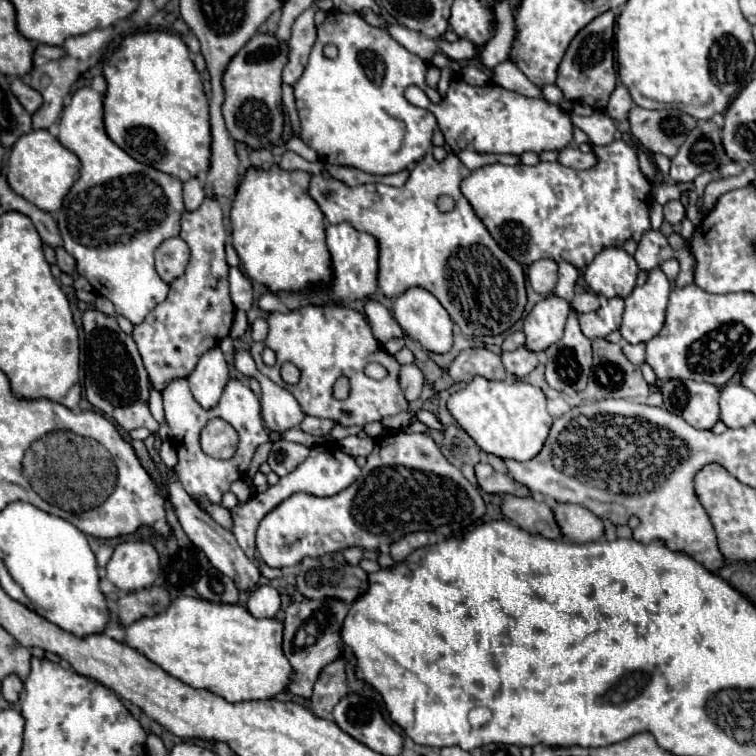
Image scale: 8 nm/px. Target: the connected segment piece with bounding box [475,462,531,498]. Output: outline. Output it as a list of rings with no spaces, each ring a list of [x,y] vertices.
[[[479,462],[475,464],[475,476],[479,482],[479,488],[487,494],[513,494],[513,496],[521,496],[521,498],[529,498],[531,492],[527,486],[519,484],[517,480],[513,480],[509,474],[499,474],[493,470],[491,464],[487,462]]]

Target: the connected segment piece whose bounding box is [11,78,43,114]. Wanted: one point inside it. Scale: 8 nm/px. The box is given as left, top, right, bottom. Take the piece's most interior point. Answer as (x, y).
(30, 99)

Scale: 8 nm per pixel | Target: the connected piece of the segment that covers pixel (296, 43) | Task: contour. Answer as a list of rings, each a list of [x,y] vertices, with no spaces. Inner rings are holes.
[[[301,14],[291,26],[291,42],[289,42],[289,62],[283,68],[283,82],[295,84],[307,66],[309,52],[317,40],[317,30],[313,22],[315,14]]]

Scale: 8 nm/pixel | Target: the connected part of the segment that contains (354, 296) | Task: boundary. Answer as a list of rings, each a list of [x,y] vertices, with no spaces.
[[[349,222],[327,226],[327,248],[331,254],[333,276],[329,284],[299,292],[267,292],[259,298],[259,308],[265,312],[291,312],[305,306],[325,306],[331,302],[353,302],[371,296],[377,290],[377,242],[373,236],[357,232]]]

